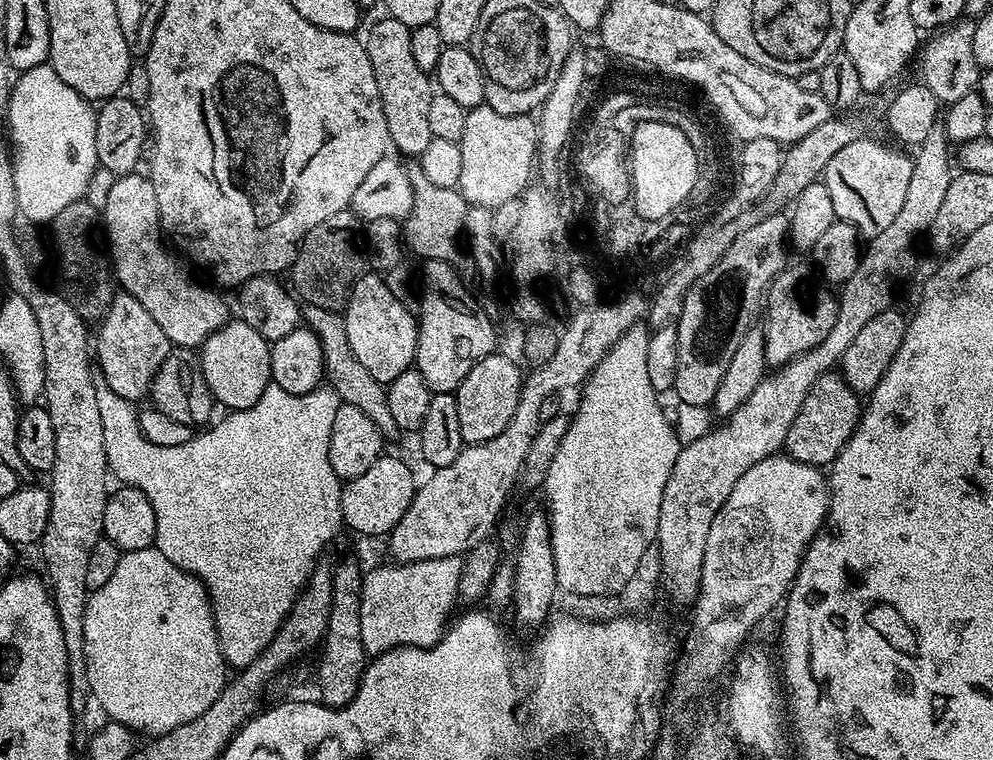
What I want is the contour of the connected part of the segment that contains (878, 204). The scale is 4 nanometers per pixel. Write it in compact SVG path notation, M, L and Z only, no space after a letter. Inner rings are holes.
M861 138L842 147L834 154L822 175L822 183L830 190L830 199L834 201L834 210L841 220L849 220L861 230L867 230L873 224L873 229L879 230L894 222L898 210L902 210L902 202L906 202L906 190L910 190L910 174L912 173L913 157L903 156L876 140Z

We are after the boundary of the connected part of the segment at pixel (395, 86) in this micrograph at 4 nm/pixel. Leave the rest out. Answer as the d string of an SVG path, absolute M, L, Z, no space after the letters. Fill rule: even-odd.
M389 15L367 30L368 57L378 78L378 90L382 94L391 143L395 149L397 146L400 151L412 156L408 158L418 158L430 146L433 138L430 130L430 102L434 95L434 84L429 73L423 72L418 62L414 62L414 53L410 47L412 28Z

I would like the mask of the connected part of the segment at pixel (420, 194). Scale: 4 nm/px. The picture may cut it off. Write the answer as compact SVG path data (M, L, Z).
M412 162L407 165L410 186L414 190L416 204L408 219L403 221L402 228L406 233L407 247L413 248L420 256L425 256L428 262L452 262L462 256L462 237L464 236L464 223L470 207L464 201L464 195L455 187L447 188L430 182L419 163Z

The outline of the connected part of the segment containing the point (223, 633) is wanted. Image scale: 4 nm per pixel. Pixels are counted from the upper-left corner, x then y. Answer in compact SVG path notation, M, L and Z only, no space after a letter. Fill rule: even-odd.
M100 382L96 384L96 392L97 392L97 400L98 400L98 411L99 417L102 422L102 438L104 439L104 452L105 458L107 460L107 466L110 469L111 475L113 477L116 476L120 479L119 483L124 486L131 486L133 488L138 488L142 490L144 496L146 498L150 498L150 504L154 506L154 514L152 515L152 519L154 521L154 546L160 551L162 554L166 554L166 558L170 558L170 562L174 562L176 566L183 569L184 572L191 572L193 576L196 577L197 580L202 581L205 588L208 590L208 595L212 601L212 616L216 619L216 633L218 634L218 638L220 639L220 648L224 652L224 659L227 663L232 667L232 665L236 666L235 669L241 670L250 665L250 663L254 662L256 658L258 658L262 653L264 653L264 647L269 644L276 636L276 631L280 629L284 624L284 619L292 613L292 605L296 603L296 599L300 596L300 593L304 591L311 575L316 571L318 567L318 561L316 559L319 558L320 555L324 552L324 547L327 546L328 543L331 542L332 539L336 536L336 531L339 528L342 528L344 524L344 515L342 514L342 502L340 501L340 493L342 491L342 481L339 476L334 474L334 466L330 466L330 458L328 455L330 454L330 430L334 430L334 414L338 414L338 410L340 409L340 405L342 403L340 395L331 388L331 386L321 386L315 388L313 392L307 392L306 394L302 394L299 396L298 394L290 394L286 390L282 390L282 386L278 386L277 384L273 384L271 382L266 386L266 390L262 390L262 398L258 398L258 402L254 406L250 406L246 410L242 410L241 412L237 412L235 410L229 411L227 413L228 417L225 418L224 421L221 422L217 428L209 427L207 430L209 432L204 432L201 434L193 435L193 438L190 442L186 442L182 446L154 446L154 442L150 442L147 440L142 434L142 430L140 429L140 418L135 408L133 401L126 400L119 396L118 394L114 394L114 390L110 390L107 384Z

